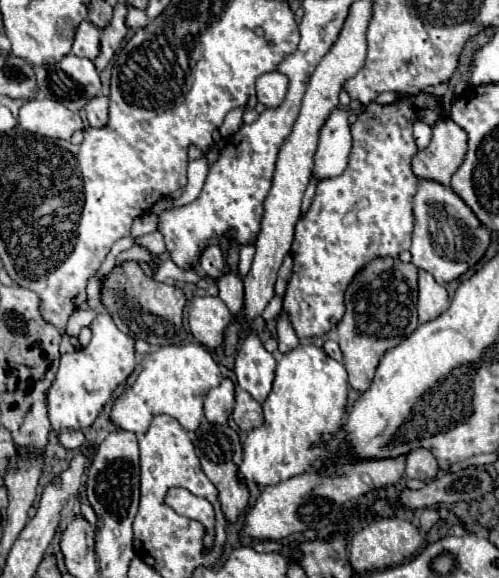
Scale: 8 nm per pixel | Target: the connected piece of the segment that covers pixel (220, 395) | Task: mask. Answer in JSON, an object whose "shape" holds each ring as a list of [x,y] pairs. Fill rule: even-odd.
{"shape":[[[224,378],[220,386],[212,388],[204,400],[204,416],[212,424],[226,424],[234,408],[234,384]]]}

